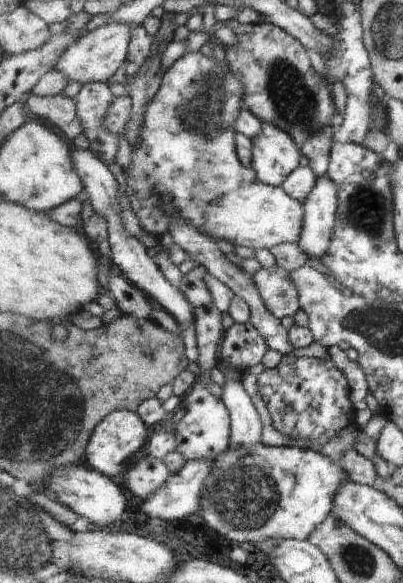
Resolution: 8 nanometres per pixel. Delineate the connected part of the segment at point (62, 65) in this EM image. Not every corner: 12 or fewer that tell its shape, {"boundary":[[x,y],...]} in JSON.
{"boundary":[[114,22],[68,47],[70,81],[110,83],[129,62],[134,28]]}

